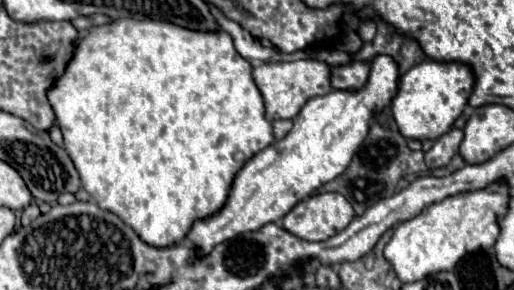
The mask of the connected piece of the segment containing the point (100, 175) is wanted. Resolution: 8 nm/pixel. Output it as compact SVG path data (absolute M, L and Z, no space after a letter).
M118 19L112 25L94 27L92 31L80 37L80 43L76 43L76 55L72 57L72 63L66 67L66 73L54 83L52 91L48 93L48 99L56 113L58 127L64 135L66 151L80 175L82 187L94 197L100 209L116 213L126 225L130 225L136 231L136 235L144 243L152 247L168 247L182 241L198 219L208 219L214 213L218 213L228 201L228 193L236 173L258 151L274 143L272 125L264 117L262 95L252 79L252 65L236 53L232 37L226 31L220 31L220 35L208 35L208 33L184 31L182 27L164 21L134 21L134 19Z

